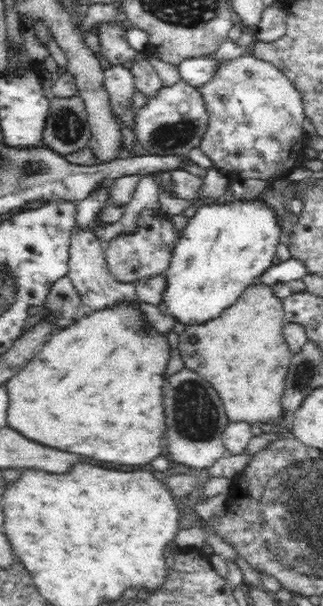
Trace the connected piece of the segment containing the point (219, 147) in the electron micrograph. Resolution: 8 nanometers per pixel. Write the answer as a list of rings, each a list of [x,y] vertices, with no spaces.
[[[245,53],[244,55],[239,57],[237,56],[234,59],[223,60],[220,67],[218,67],[216,72],[214,72],[212,79],[209,79],[207,83],[204,83],[199,87],[199,92],[202,96],[203,102],[205,103],[208,116],[208,127],[200,140],[199,148],[202,150],[204,155],[208,155],[208,159],[210,159],[210,161],[213,161],[214,167],[224,168],[230,174],[230,177],[239,181],[247,178],[263,180],[264,178],[273,176],[274,174],[282,174],[287,170],[292,170],[292,167],[296,167],[296,165],[298,165],[298,158],[296,156],[298,156],[299,153],[302,153],[302,150],[305,149],[304,142],[307,138],[302,128],[305,118],[302,94],[300,94],[298,88],[296,88],[296,84],[280,71],[278,67],[275,67],[274,64],[258,59],[252,53]]]

